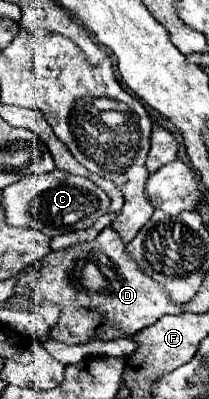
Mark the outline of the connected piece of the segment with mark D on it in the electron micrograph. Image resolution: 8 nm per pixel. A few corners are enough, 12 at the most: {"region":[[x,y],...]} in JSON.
{"region":[[104,228],[16,294],[62,310],[51,339],[136,334],[182,314]]}

